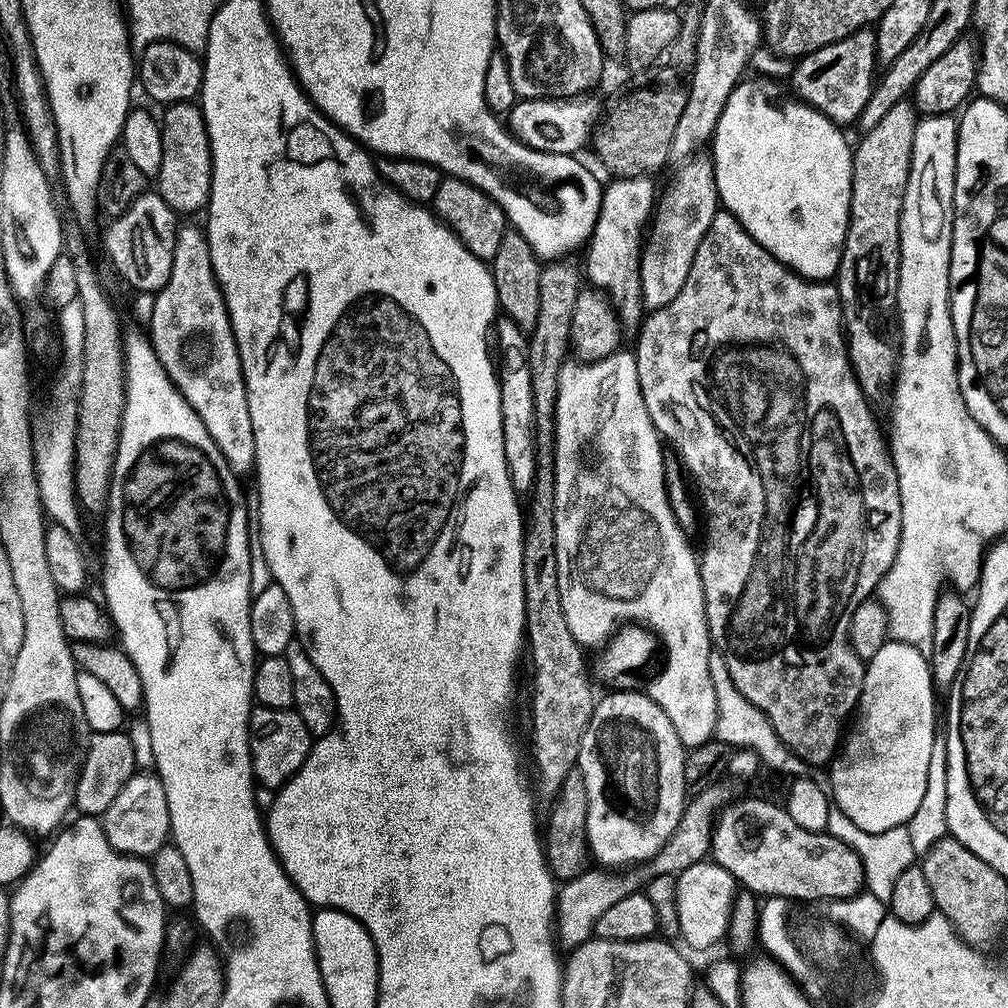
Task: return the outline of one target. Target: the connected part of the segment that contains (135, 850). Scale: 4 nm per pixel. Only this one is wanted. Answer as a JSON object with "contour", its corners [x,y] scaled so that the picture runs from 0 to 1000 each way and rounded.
{"contour":[[[136,768],[129,772],[125,784],[113,792],[113,800],[103,807],[101,816],[109,839],[121,849],[152,851],[162,840],[167,839],[171,828],[169,796],[158,769]]]}

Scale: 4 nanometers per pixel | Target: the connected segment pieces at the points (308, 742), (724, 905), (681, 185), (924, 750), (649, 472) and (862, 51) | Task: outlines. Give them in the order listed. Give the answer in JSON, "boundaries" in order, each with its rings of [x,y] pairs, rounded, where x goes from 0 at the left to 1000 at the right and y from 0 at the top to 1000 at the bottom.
{"boundaries":[[[[251,701],[246,729],[250,735],[250,764],[253,773],[266,783],[277,784],[291,774],[310,747],[312,731],[293,704]]],[[[708,855],[685,859],[685,863],[676,865],[671,875],[671,894],[673,915],[677,915],[675,928],[678,936],[683,936],[690,944],[702,944],[712,939],[723,928],[731,892],[730,872]]],[[[688,158],[674,164],[663,187],[664,197],[656,197],[647,220],[636,260],[637,299],[644,309],[660,306],[676,291],[688,266],[692,245],[703,231],[714,209],[714,193],[710,184],[710,164],[701,158]]],[[[882,637],[875,641],[875,645],[871,645],[871,649],[867,649],[865,655],[860,656],[857,668],[857,684],[855,685],[852,703],[847,711],[847,717],[836,735],[835,745],[823,759],[823,765],[825,765],[823,790],[827,795],[828,801],[833,802],[836,808],[842,810],[844,815],[847,815],[852,822],[859,824],[860,827],[878,827],[881,823],[887,823],[888,820],[902,817],[904,813],[907,812],[907,808],[910,807],[911,800],[915,797],[915,792],[920,787],[923,756],[931,744],[931,738],[929,738],[929,689],[931,689],[931,685],[925,677],[925,660],[922,652],[918,648],[916,651],[915,648],[916,646],[913,643],[908,643],[902,639]]],[[[612,347],[600,357],[588,357],[586,359],[567,359],[561,360],[560,366],[556,368],[556,386],[554,387],[554,403],[552,404],[552,549],[554,550],[554,581],[558,585],[558,605],[562,605],[562,617],[565,617],[565,629],[569,629],[569,633],[580,644],[586,643],[596,644],[602,640],[603,636],[611,630],[613,624],[623,617],[638,617],[650,630],[653,632],[654,638],[663,646],[663,660],[655,667],[655,672],[648,677],[644,683],[641,683],[642,689],[646,690],[647,695],[656,702],[661,708],[661,712],[665,712],[665,716],[671,725],[671,731],[679,737],[680,743],[688,744],[697,741],[698,738],[705,735],[710,729],[710,721],[712,720],[712,692],[708,685],[708,677],[704,669],[704,657],[708,650],[706,642],[706,630],[702,624],[702,614],[700,613],[700,601],[698,600],[698,582],[696,581],[696,573],[694,572],[694,557],[690,546],[687,546],[686,540],[683,538],[682,532],[679,530],[680,525],[677,523],[675,515],[671,513],[671,507],[667,505],[667,493],[665,491],[665,476],[664,473],[659,473],[659,446],[657,441],[657,434],[653,426],[649,423],[649,419],[645,415],[645,407],[641,407],[641,399],[637,395],[637,383],[633,375],[633,359],[631,358],[630,348]]],[[[858,30],[835,42],[827,42],[827,46],[819,46],[797,57],[784,76],[784,84],[791,91],[787,92],[797,102],[812,109],[823,121],[834,125],[848,124],[859,109],[871,82],[869,65],[871,66],[870,33]]]]}

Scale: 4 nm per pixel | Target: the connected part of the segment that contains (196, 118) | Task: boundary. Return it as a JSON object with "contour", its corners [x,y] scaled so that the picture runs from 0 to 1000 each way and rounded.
{"contour":[[[195,102],[170,104],[161,115],[162,141],[159,144],[159,168],[155,176],[155,190],[176,213],[192,212],[205,207],[211,187],[210,143],[201,108]]]}

